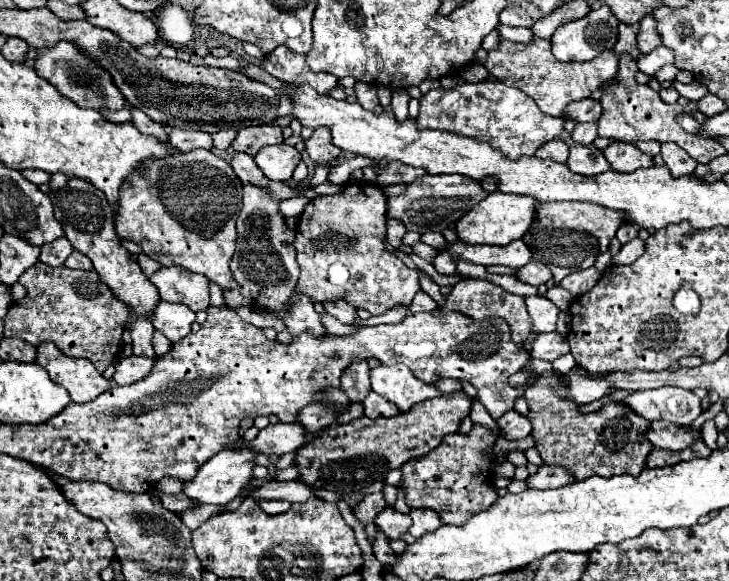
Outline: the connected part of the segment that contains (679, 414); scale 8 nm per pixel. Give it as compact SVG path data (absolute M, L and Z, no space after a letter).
M656 388L648 392L634 392L622 400L632 412L646 420L666 420L672 424L692 424L700 414L700 398L692 390L684 388Z

